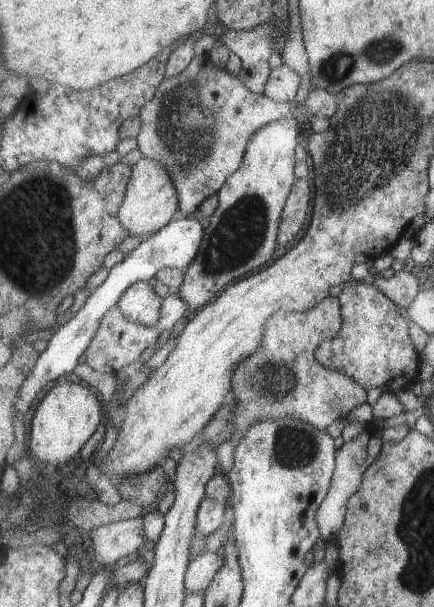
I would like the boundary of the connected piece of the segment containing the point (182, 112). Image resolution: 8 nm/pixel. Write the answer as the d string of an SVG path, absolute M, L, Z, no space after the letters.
M196 56L179 76L163 81L155 97L142 110L139 116L142 129L137 138L138 146L144 156L157 159L171 173L179 197L178 217L198 216L199 205L214 193L219 194L231 173L235 173L241 167L247 143L261 127L283 117L294 116L297 120L307 122L317 116L331 118L337 111L337 94L318 88L312 88L310 96L301 103L278 103L270 98L258 99L238 75L227 69L215 67L208 56Z

